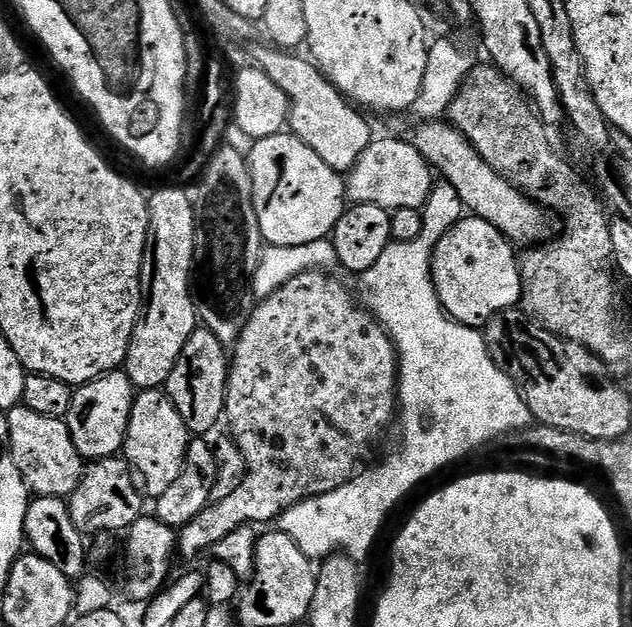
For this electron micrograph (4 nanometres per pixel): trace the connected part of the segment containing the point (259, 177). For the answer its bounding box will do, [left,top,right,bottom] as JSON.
[248,132,348,248]

